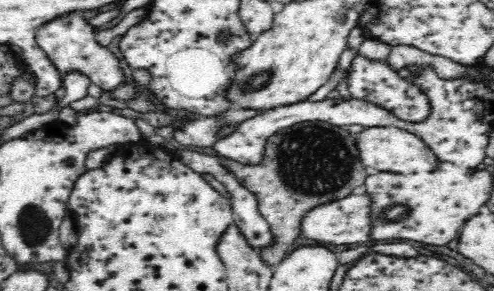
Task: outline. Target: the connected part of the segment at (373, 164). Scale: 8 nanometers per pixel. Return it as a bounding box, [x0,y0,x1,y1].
[356,128,439,173]

